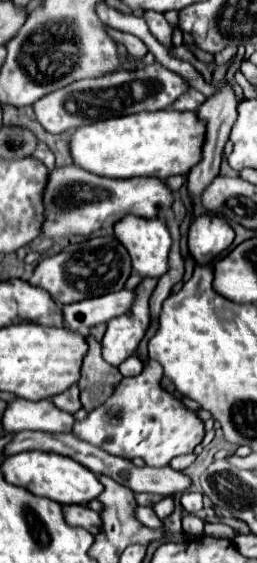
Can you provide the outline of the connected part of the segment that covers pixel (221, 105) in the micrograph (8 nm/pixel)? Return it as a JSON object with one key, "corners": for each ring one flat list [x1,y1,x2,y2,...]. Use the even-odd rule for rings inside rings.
{"corners":[[222,81,220,83,222,91,216,93,214,97,208,97,202,107,198,109,198,119,206,123,206,139,204,139,204,145,202,145,202,159,198,165,194,165,190,169,190,175,188,175,188,187,190,191,194,193,194,199,196,199,196,193,200,193,200,189,204,189,204,185,208,185,208,181,212,181,212,177,218,175,220,171,220,161,222,161,222,151,224,151,224,145,230,137,230,129,236,121,236,99,234,99,234,91,232,91,232,81]]}

